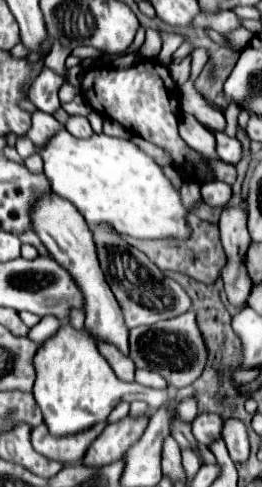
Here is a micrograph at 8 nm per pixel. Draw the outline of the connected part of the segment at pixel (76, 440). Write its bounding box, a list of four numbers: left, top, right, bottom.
[31,422,107,464]

